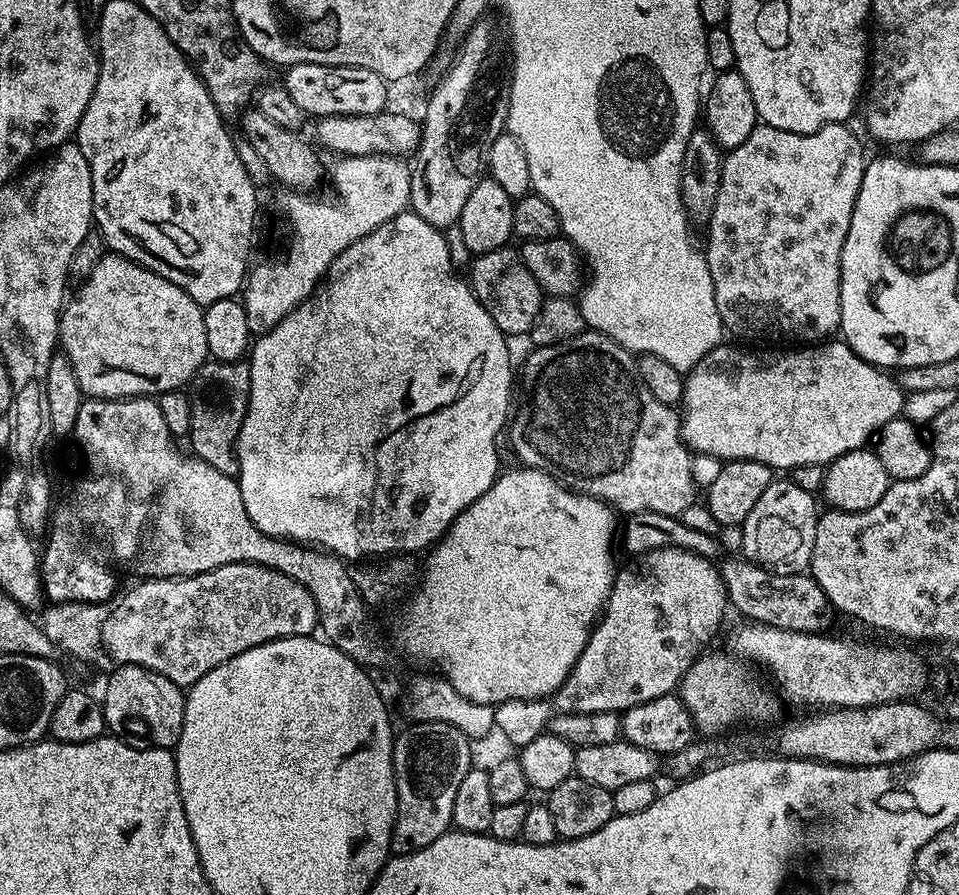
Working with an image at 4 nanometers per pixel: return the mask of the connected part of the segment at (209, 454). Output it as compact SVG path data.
M209 359L190 381L191 451L202 462L214 466L222 474L236 478L240 475L240 461L236 458L236 443L250 402L250 370L244 360L222 362Z

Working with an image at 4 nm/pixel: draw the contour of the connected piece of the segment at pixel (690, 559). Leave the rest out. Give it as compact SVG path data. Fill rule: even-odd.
M663 548L662 550L646 552L637 555L633 560L636 560L633 564L628 564L625 568L623 565L617 571L616 581L612 584L612 589L608 595L608 603L604 605L604 611L599 617L598 623L593 627L592 634L588 637L586 646L582 650L582 654L578 658L574 670L570 670L566 682L557 690L555 696L551 697L550 703L547 699L511 699L510 702L504 702L495 707L496 726L500 727L516 748L524 747L530 742L534 742L534 738L545 735L546 729L549 727L554 715L554 709L556 712L619 712L622 714L628 708L638 706L642 702L650 702L654 698L673 695L679 689L680 681L684 679L686 670L690 670L690 666L694 661L709 647L707 644L715 638L716 631L719 630L720 623L724 620L724 608L727 609L729 607L729 602L728 595L724 589L724 583L720 577L719 567L713 561L702 558L690 550L678 550L677 548Z

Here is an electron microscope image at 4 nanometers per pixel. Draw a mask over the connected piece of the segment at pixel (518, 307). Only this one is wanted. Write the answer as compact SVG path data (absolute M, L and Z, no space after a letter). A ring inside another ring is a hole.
M512 246L490 250L471 261L471 272L472 293L476 295L478 302L482 302L482 306L486 306L498 330L502 330L508 338L520 336L523 332L524 335L531 333L546 297L541 292L538 282L534 282L530 270L526 270L519 251Z

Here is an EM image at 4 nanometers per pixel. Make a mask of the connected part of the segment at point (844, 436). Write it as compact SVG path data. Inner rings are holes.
M820 342L815 346L800 346L797 352L743 352L740 348L716 348L702 362L698 362L691 372L687 373L684 382L684 398L682 401L682 419L680 422L680 436L693 453L701 456L713 456L722 462L730 460L753 460L762 462L766 467L779 470L791 470L798 466L810 466L811 464L823 464L825 466L837 460L842 454L850 450L858 450L865 447L891 420L897 419L903 413L906 403L906 393L895 379L885 369L878 368L874 364L867 364L855 350L848 344L837 342Z

